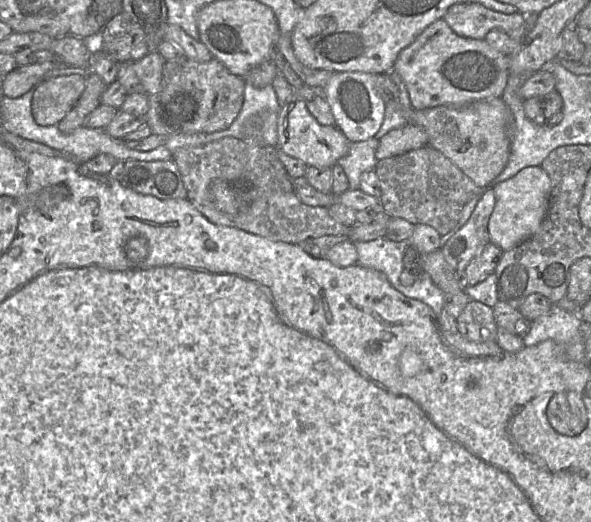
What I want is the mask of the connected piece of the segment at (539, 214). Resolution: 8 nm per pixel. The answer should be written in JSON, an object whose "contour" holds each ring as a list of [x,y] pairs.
{"contour":[[[529,166],[521,169],[513,177],[493,186],[495,206],[488,222],[490,242],[503,252],[508,251],[532,237],[540,228],[548,209],[551,183],[547,173],[540,166]]]}

